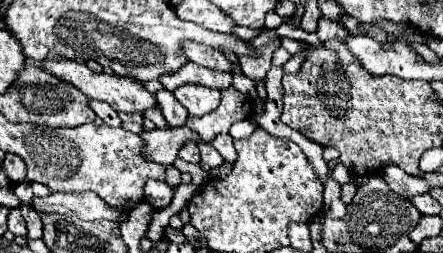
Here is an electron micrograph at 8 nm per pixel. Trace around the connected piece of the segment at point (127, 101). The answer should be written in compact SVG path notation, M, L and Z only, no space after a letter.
M47 58L47 62L43 64L43 68L67 82L71 82L73 86L77 86L79 90L83 90L89 98L97 98L97 100L103 100L107 102L113 110L117 112L145 112L147 108L157 108L157 100L151 92L145 90L143 82L135 80L135 78L129 78L129 76L115 76L115 74L95 74L91 72L85 64L77 64L73 60L65 60L65 58Z

